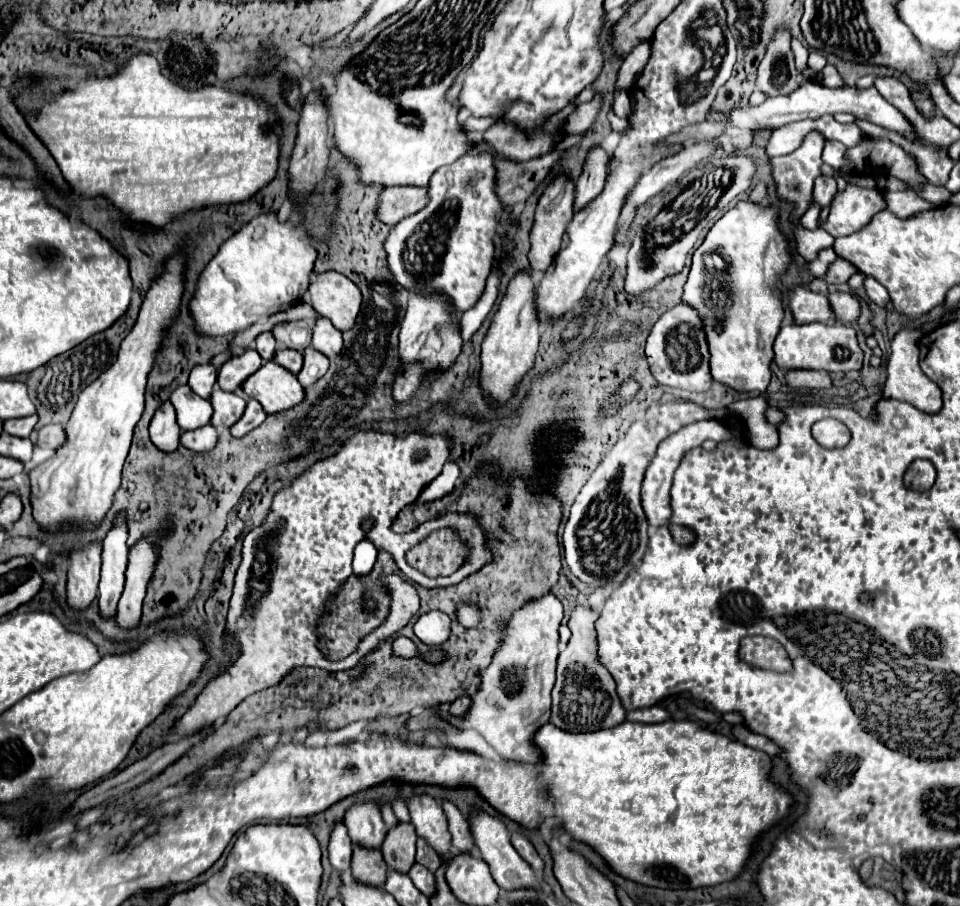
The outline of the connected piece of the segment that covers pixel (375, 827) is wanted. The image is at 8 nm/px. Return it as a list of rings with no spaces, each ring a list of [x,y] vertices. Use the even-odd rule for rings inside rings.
[[[362,802],[354,804],[346,816],[344,822],[348,826],[348,834],[352,842],[368,846],[368,848],[380,848],[384,842],[384,836],[388,828],[382,822],[380,810],[374,802]]]

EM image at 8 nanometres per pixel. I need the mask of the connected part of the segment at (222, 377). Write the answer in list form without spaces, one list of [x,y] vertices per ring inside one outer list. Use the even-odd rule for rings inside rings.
[[[246,350],[240,356],[232,356],[218,372],[218,386],[226,392],[236,392],[260,366],[262,358],[256,350]]]

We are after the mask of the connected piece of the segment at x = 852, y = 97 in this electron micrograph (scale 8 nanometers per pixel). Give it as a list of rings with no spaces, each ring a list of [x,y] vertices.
[[[806,82],[802,84],[798,90],[794,90],[792,94],[786,94],[786,96],[772,96],[772,98],[766,98],[762,104],[758,106],[746,106],[746,108],[732,108],[728,114],[726,114],[726,122],[730,122],[732,126],[736,128],[742,128],[742,130],[756,130],[756,128],[764,128],[768,126],[768,130],[776,130],[784,124],[790,124],[790,122],[798,122],[798,120],[814,120],[814,118],[820,118],[824,114],[836,114],[836,112],[850,112],[854,114],[856,118],[862,118],[862,120],[868,120],[868,122],[874,122],[874,124],[880,124],[884,128],[890,128],[890,130],[896,130],[896,132],[902,132],[906,134],[908,138],[914,138],[914,130],[912,126],[908,124],[908,120],[904,120],[904,116],[900,116],[900,112],[896,108],[892,108],[892,104],[888,104],[874,86],[870,88],[856,88],[856,86],[842,86],[842,88],[826,88],[822,86],[820,82]]]

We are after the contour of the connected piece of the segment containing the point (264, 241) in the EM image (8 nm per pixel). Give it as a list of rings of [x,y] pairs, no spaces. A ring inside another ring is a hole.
[[[262,214],[246,224],[240,232],[230,236],[218,250],[218,254],[202,270],[194,296],[190,298],[188,310],[194,320],[198,336],[228,336],[250,328],[262,316],[272,316],[284,310],[286,304],[294,302],[308,290],[308,276],[314,268],[316,250],[312,248],[306,232],[288,222],[278,222],[276,214]]]

